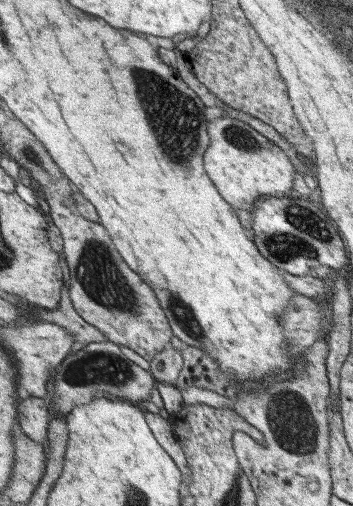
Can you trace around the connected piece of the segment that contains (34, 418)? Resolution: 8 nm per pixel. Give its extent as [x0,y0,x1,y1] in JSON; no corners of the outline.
[20,398,49,442]

